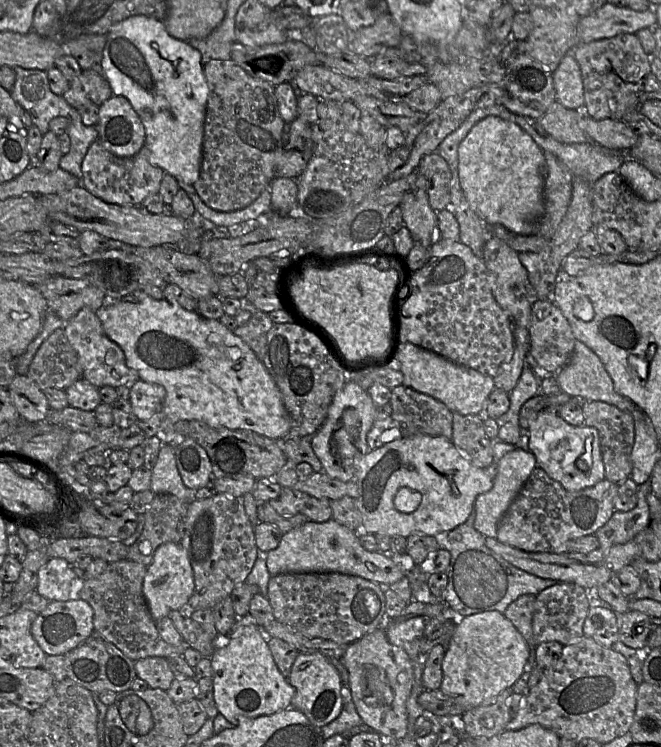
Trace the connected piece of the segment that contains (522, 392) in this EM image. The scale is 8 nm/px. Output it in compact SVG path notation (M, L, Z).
M530 360L530 366L526 365L517 385L509 393L510 407L508 411L497 419L501 426L505 423L519 425L520 409L527 400L540 394L543 376L542 369Z

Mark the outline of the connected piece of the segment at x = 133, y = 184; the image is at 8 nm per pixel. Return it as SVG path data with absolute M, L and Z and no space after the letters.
M94 141L82 162L81 185L94 196L121 206L140 206L150 195L159 192L166 172L150 162L150 152L144 145L131 157L119 157L108 151L101 141Z

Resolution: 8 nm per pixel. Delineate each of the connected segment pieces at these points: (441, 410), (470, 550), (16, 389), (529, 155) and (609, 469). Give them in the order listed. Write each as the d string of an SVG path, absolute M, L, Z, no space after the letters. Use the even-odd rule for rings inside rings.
M404 384L392 389L390 402L392 406L391 416L398 423L404 437L430 435L443 436L452 440L453 412L442 402Z
M474 504L474 509L464 523L446 534L437 534L435 536L440 547L446 548L451 553L451 560L447 569L448 584L442 597L442 602L444 602L451 610L464 617L485 611L499 611L504 613L507 607L521 595L531 594L536 596L544 589L560 583L560 581L541 578L524 571L504 560L500 555L489 549L485 543L486 537L475 529L475 517L476 511Z
M17 375L7 390L22 421L36 423L46 420L50 411L48 400L31 378Z
M489 116L470 130L458 147L458 176L471 209L491 226L503 226L513 234L534 234L534 222L542 211L544 151L518 125Z
M582 401L585 416L585 426L598 431L605 468L605 479L614 483L621 483L631 476L631 452L635 440L635 426L633 416L617 407L602 401Z

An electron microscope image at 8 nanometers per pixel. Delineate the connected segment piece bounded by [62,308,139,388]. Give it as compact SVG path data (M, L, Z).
M81 309L63 325L66 337L78 355L82 379L101 388L104 386L119 387L133 384L139 380L136 370L128 367L123 350L105 334L100 320L90 309Z

